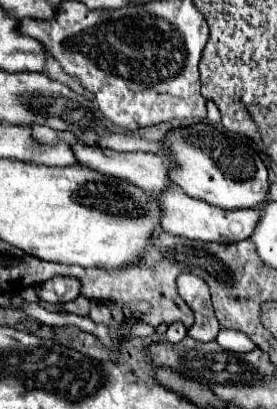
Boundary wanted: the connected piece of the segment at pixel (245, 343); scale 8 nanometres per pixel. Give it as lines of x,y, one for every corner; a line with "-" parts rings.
220,331
216,341
228,349
228,351
238,351
238,353
246,353
252,351
256,345
252,343
250,337
246,337
244,333
236,333
236,331

